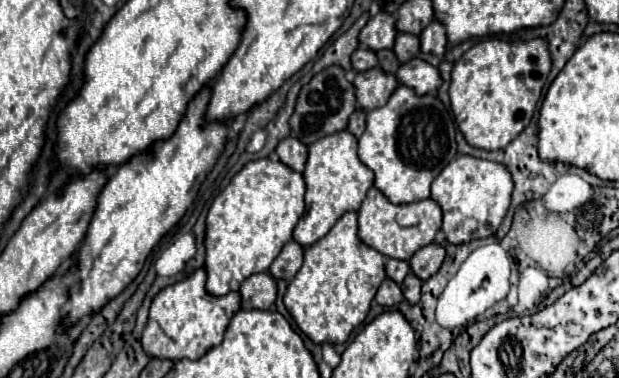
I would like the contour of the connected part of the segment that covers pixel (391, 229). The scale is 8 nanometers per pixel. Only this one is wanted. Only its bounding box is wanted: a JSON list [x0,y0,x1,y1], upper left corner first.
[358,188,442,260]

